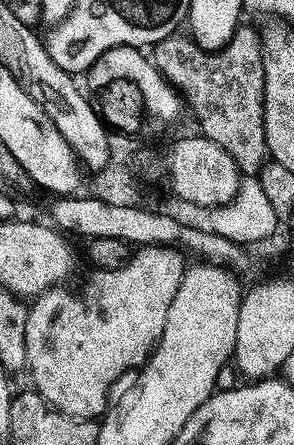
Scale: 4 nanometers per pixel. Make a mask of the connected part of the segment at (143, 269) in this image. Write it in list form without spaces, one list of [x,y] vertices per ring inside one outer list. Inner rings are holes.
[[[143,245],[132,254],[129,261],[117,270],[100,270],[94,272],[94,277],[90,279],[89,286],[85,289],[85,294],[80,297],[77,293],[72,293],[66,287],[54,287],[46,289],[40,297],[36,298],[28,306],[27,323],[25,324],[25,346],[27,347],[27,373],[33,376],[32,388],[41,394],[43,400],[51,405],[58,412],[68,417],[80,419],[97,419],[104,414],[109,388],[113,381],[121,376],[126,369],[140,367],[145,364],[150,353],[153,352],[165,326],[167,311],[171,307],[171,299],[175,299],[175,291],[181,282],[181,276],[185,274],[187,268],[186,254],[180,248],[172,245]]]

